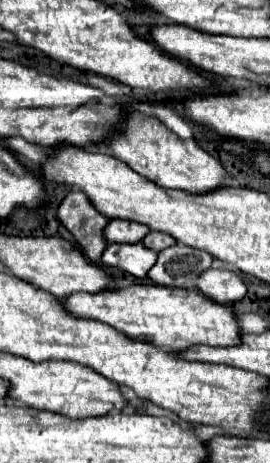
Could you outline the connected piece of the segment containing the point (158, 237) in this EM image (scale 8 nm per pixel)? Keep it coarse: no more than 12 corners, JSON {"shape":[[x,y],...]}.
{"shape":[[149,232],[141,240],[145,248],[159,252],[173,246],[165,232]]}

